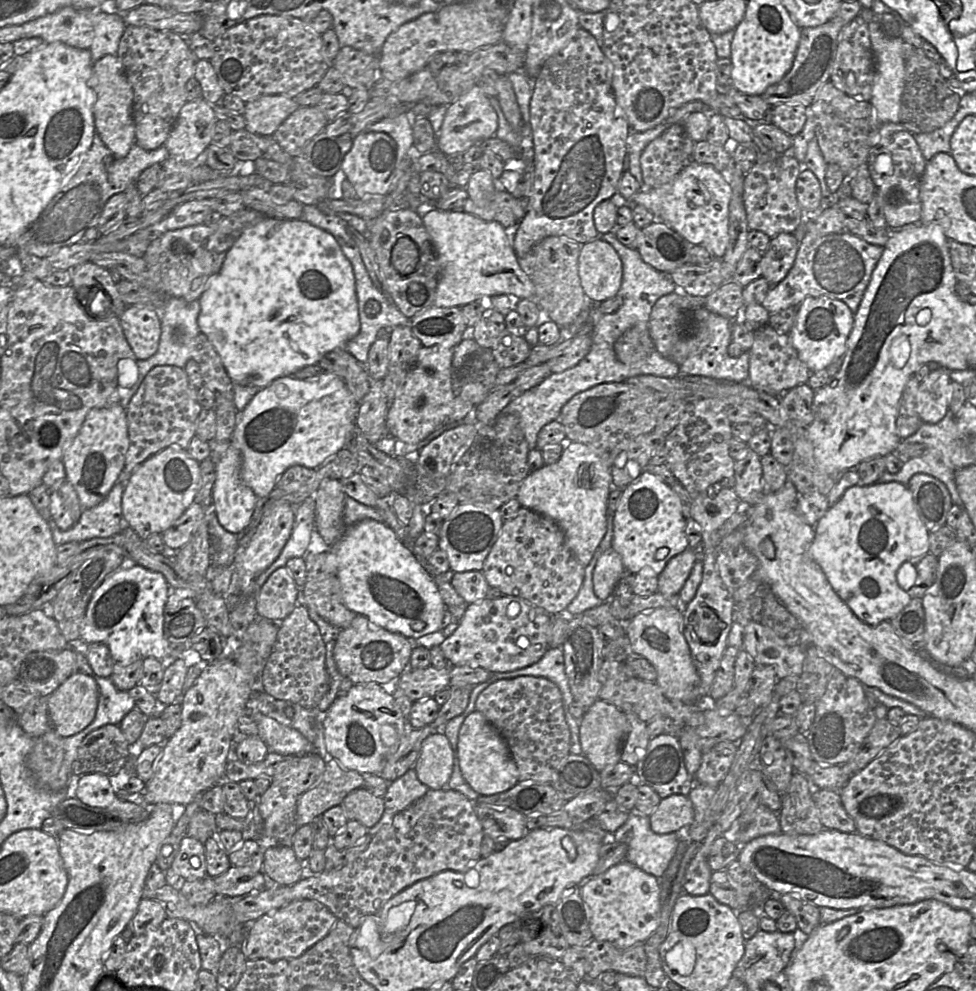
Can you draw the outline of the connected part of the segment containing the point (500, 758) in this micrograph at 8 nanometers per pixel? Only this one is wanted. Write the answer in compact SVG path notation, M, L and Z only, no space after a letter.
M478 711L470 713L461 725L457 756L463 778L479 795L502 793L519 782L518 769L505 740L486 717Z

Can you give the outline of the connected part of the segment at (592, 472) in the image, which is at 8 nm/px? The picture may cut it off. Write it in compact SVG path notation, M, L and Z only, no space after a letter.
M567 441L559 460L529 473L516 498L521 507L553 521L562 530L575 558L586 567L607 531L607 501L611 492L610 467L588 446Z

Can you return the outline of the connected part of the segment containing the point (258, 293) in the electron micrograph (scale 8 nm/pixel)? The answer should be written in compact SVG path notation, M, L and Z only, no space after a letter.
M265 217L246 228L227 252L220 271L212 277L199 298L200 313L198 326L206 335L217 353L232 381L236 384L265 387L275 379L292 376L298 370L319 363L321 358L335 349L344 349L346 343L354 338L360 329L355 278L350 261L343 254L335 238L328 232L303 220L286 220Z

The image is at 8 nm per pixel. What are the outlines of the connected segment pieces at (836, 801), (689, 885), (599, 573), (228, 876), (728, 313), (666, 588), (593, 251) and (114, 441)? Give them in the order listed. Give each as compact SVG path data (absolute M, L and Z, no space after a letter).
M819 789L812 794L824 828L845 833L856 832L853 819L846 812L839 790Z
M715 824L709 830L699 851L688 866L684 877L684 893L692 896L700 896L709 893L713 871L708 864L707 858L713 842L720 836L721 832L719 826Z
M612 548L598 559L593 571L593 589L602 601L611 599L617 584L626 573L621 556Z
M230 866L229 869L213 878L216 894L221 897L236 897L258 892L265 888L265 875L247 867Z
M725 281L717 290L705 297L704 307L727 319L736 319L744 307L743 289L735 281Z
M689 547L671 558L658 576L658 592L666 596L678 595L698 559L701 559L700 548Z
M600 236L582 245L579 277L589 302L599 304L619 293L622 261L616 250Z
M120 403L108 408L93 408L88 412L80 431L62 456L66 479L77 492L82 510L99 505L119 482L129 445L127 412Z

